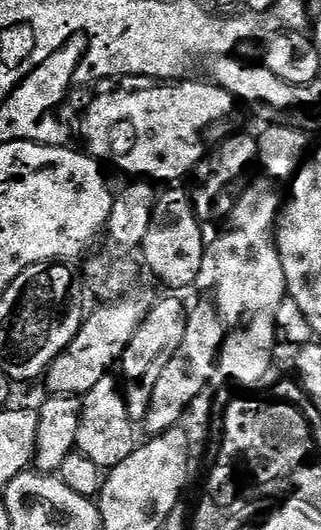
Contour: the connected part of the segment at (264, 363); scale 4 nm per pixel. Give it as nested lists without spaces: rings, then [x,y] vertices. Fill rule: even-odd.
[[[245,190],[236,199],[232,213],[223,225],[224,233],[204,250],[202,270],[198,270],[195,287],[205,288],[224,320],[224,345],[220,347],[218,372],[236,384],[256,384],[272,368],[272,355],[278,351],[274,318],[278,318],[278,306],[288,296],[286,274],[282,270],[282,258],[276,249],[276,225],[282,211],[282,196],[276,192],[251,192]]]

